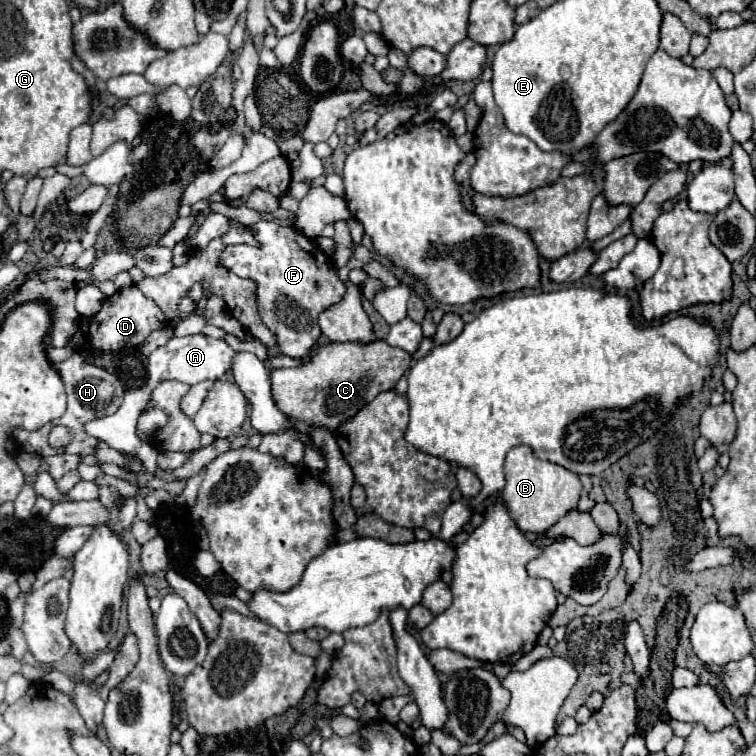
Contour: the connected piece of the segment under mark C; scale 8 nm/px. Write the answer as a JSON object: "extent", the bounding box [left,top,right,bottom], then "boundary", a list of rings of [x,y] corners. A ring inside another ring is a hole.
{"extent":[271,340,411,430],"boundary":[[[385,340],[371,344],[325,344],[317,348],[309,364],[297,368],[273,368],[271,390],[281,412],[307,426],[325,426],[337,430],[343,420],[351,418],[363,404],[371,402],[379,392],[391,390],[411,366],[411,354],[389,346]]]}

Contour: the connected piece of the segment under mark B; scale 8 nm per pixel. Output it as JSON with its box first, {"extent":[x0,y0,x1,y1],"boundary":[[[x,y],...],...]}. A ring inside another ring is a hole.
{"extent":[501,446,581,532],"boundary":[[[517,446],[509,450],[505,458],[505,488],[501,490],[503,502],[511,512],[511,518],[523,532],[545,532],[563,514],[577,508],[581,494],[581,482],[577,474],[563,466],[539,460],[531,446]]]}

